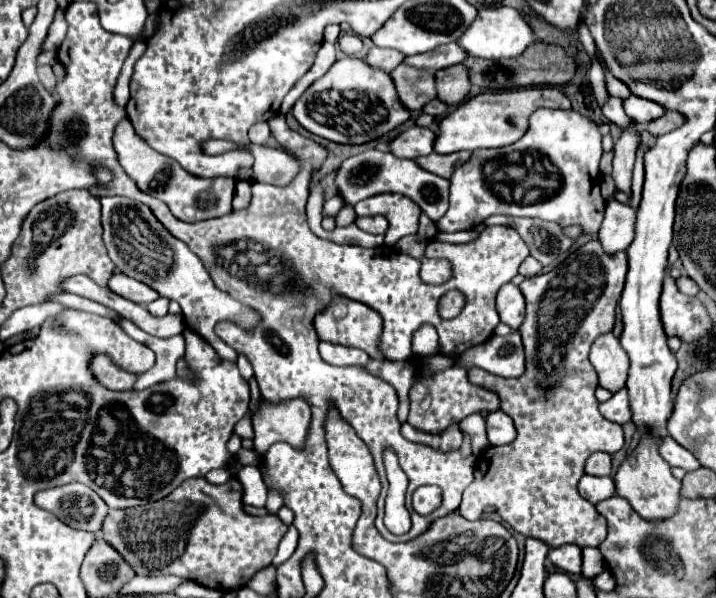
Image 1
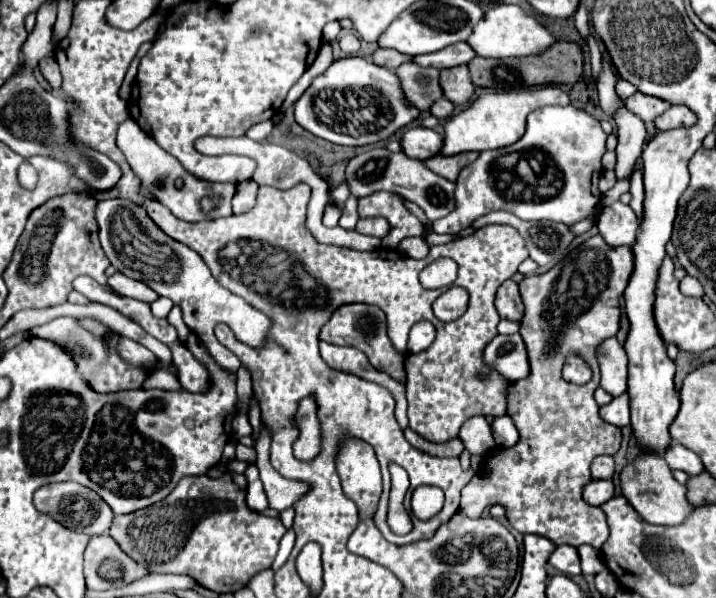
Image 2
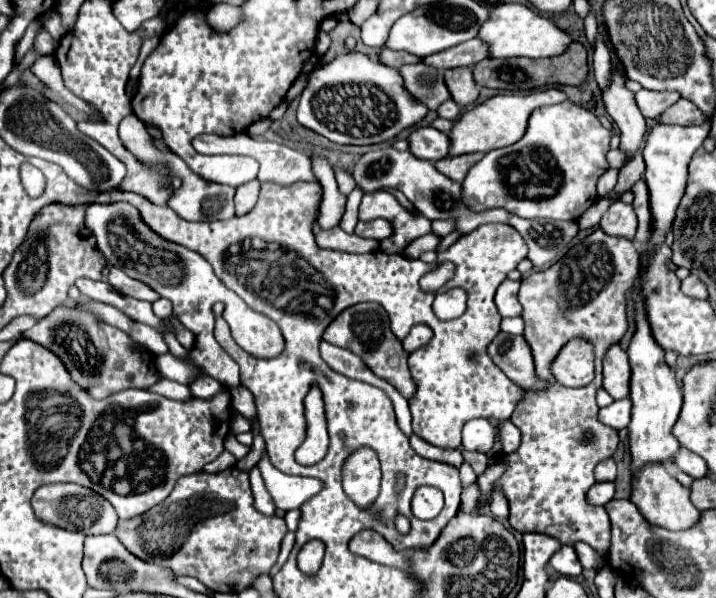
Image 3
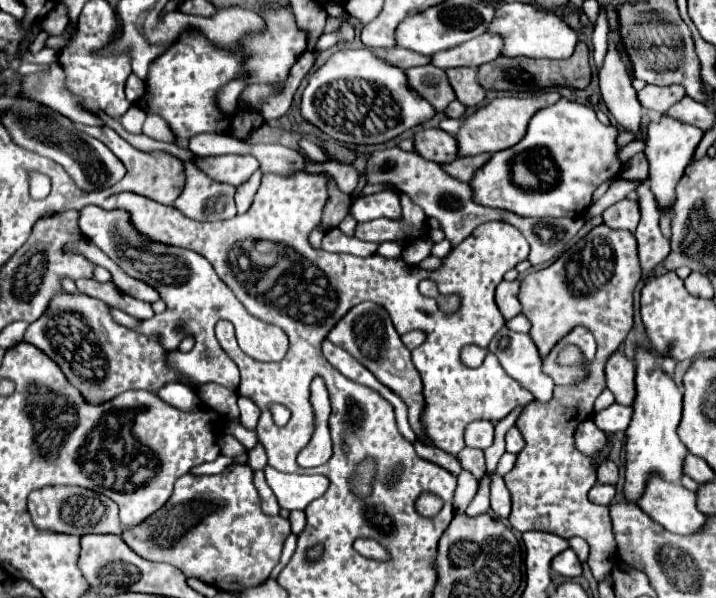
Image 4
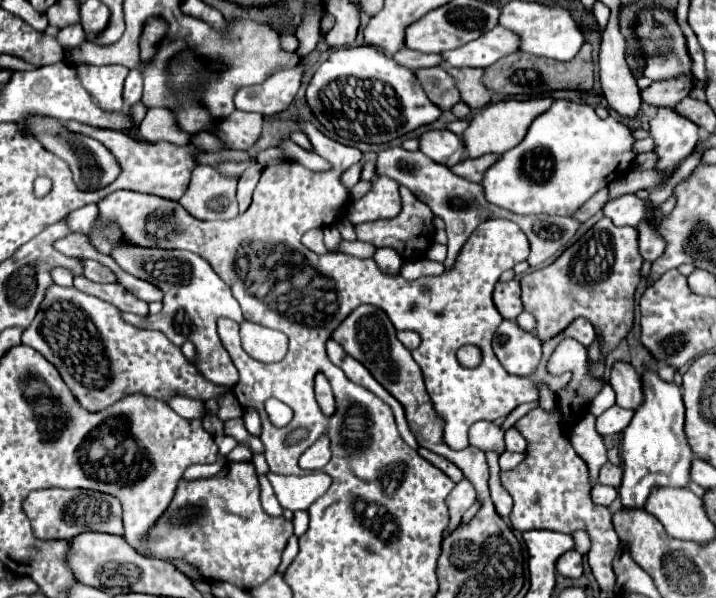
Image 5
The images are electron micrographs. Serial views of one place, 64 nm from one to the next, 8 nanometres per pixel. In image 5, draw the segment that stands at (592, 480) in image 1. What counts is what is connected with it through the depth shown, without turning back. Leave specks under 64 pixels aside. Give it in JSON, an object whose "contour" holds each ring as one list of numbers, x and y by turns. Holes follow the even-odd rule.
{"contour":[[596,484,594,488,592,488,592,502,594,504,602,504,602,506,610,506,614,500,616,500,616,496,618,496,618,492,616,492,616,488,612,488,612,486,602,486,602,484]]}

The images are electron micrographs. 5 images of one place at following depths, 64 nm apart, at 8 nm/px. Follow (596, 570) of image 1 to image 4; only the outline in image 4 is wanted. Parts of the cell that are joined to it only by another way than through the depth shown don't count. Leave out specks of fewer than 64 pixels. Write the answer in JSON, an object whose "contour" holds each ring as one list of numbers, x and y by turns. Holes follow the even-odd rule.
{"contour":[[574,536,572,540,570,540,570,548,580,556,580,560,582,562,586,562,586,558,588,558,588,552,590,552,590,548,588,548,588,542,584,542,582,538,578,538,578,536]]}

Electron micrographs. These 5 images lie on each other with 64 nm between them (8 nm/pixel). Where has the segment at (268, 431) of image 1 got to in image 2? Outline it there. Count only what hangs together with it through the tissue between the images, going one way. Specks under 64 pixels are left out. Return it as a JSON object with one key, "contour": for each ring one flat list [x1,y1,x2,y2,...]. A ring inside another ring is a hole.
{"contour":[[312,398,300,400,296,420,300,428,300,438,294,442,294,452,300,460,314,460,322,448,322,430,318,408,312,406],[262,426,260,440,256,442,256,452,258,452,256,466,260,470,260,478,264,482,264,490,266,490,270,508,281,512,286,508,292,508,294,500,298,500,300,496,304,496,310,490,310,484,288,480,284,476,280,476,272,468,272,464,268,464,268,446,270,446,270,436,268,436,266,428]]}

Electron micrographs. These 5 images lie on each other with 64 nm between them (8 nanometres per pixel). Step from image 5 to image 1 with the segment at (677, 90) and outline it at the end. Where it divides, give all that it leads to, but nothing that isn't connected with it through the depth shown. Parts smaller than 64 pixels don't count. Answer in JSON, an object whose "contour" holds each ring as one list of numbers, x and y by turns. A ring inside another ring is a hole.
{"contour":[[640,96,626,98,624,100,624,110,638,124,648,124,648,122,652,122,652,120,656,120,664,114,664,108,660,108,660,104,656,104,652,100,644,100]]}

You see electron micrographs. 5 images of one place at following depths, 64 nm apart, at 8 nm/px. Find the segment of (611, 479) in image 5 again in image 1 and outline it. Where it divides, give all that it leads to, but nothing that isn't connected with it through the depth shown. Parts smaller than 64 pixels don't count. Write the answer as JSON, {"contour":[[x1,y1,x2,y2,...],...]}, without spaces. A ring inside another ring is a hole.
{"contour":[[596,452,588,458,586,462,586,474,592,476,610,476,612,472,612,462,610,462,610,454,604,452]]}

